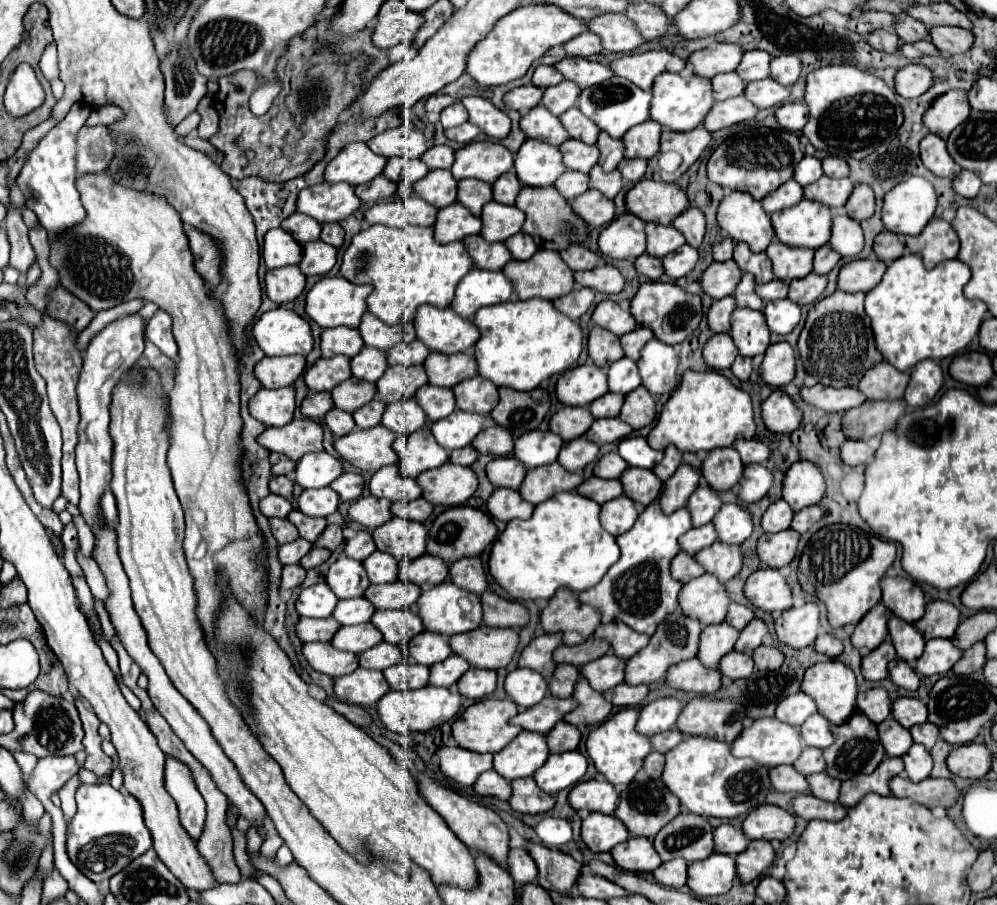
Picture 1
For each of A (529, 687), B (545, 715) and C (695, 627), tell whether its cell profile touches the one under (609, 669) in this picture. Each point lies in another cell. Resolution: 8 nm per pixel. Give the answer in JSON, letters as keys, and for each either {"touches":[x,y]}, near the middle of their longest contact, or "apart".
{"A":"apart","B":"apart","C":{"touches":[624,671]}}

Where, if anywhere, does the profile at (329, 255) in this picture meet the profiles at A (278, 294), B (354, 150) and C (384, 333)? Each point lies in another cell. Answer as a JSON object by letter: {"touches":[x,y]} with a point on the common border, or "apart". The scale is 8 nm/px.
{"A":{"touches":[302,271]},"B":"apart","C":"apart"}

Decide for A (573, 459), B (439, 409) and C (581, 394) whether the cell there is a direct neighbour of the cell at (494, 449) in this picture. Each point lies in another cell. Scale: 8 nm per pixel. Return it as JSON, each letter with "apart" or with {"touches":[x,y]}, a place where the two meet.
{"A":"apart","B":"apart","C":"apart"}

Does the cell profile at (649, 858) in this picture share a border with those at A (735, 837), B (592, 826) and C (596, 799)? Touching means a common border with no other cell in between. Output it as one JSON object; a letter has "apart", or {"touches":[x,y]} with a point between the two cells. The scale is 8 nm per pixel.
{"A":"apart","B":{"touches":[619,843]},"C":"apart"}

